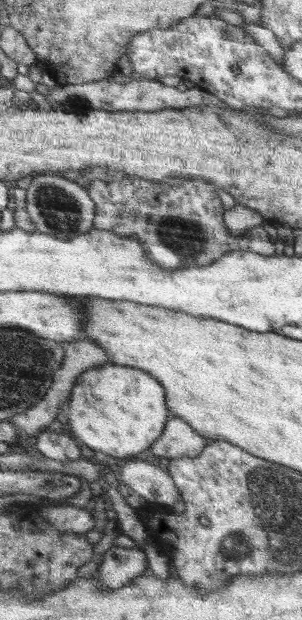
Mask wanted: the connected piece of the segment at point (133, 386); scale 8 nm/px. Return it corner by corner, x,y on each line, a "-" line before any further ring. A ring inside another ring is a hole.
112,362
97,366
81,374
81,382
73,388
69,398
69,418
67,422
73,436
85,442
93,450
101,450
105,458
124,458
136,456
161,438
171,416
168,411
168,392
160,380
153,378
148,371
127,366
115,365
-
103,384
113,384
103,390

